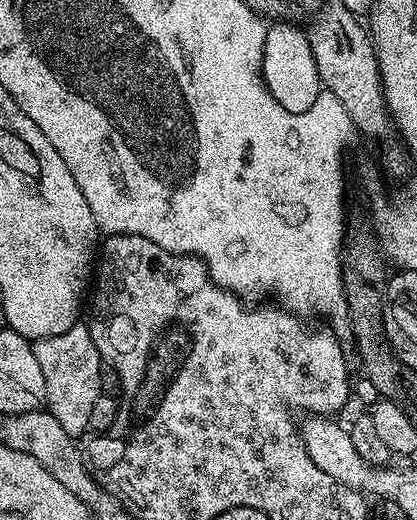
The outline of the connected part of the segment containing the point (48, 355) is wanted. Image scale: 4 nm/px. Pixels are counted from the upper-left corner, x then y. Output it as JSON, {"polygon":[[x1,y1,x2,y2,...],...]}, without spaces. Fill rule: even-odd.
{"polygon":[[77,321,70,329,66,329,66,333,35,340,32,348,34,357,38,357,38,366,42,368,42,381,46,381,46,410,52,414,54,421,58,421,58,425,62,425,62,429,66,429,66,433,74,437,83,436,88,431,94,401,98,401,102,393,102,360,94,345,94,337,90,337,83,322]]}

